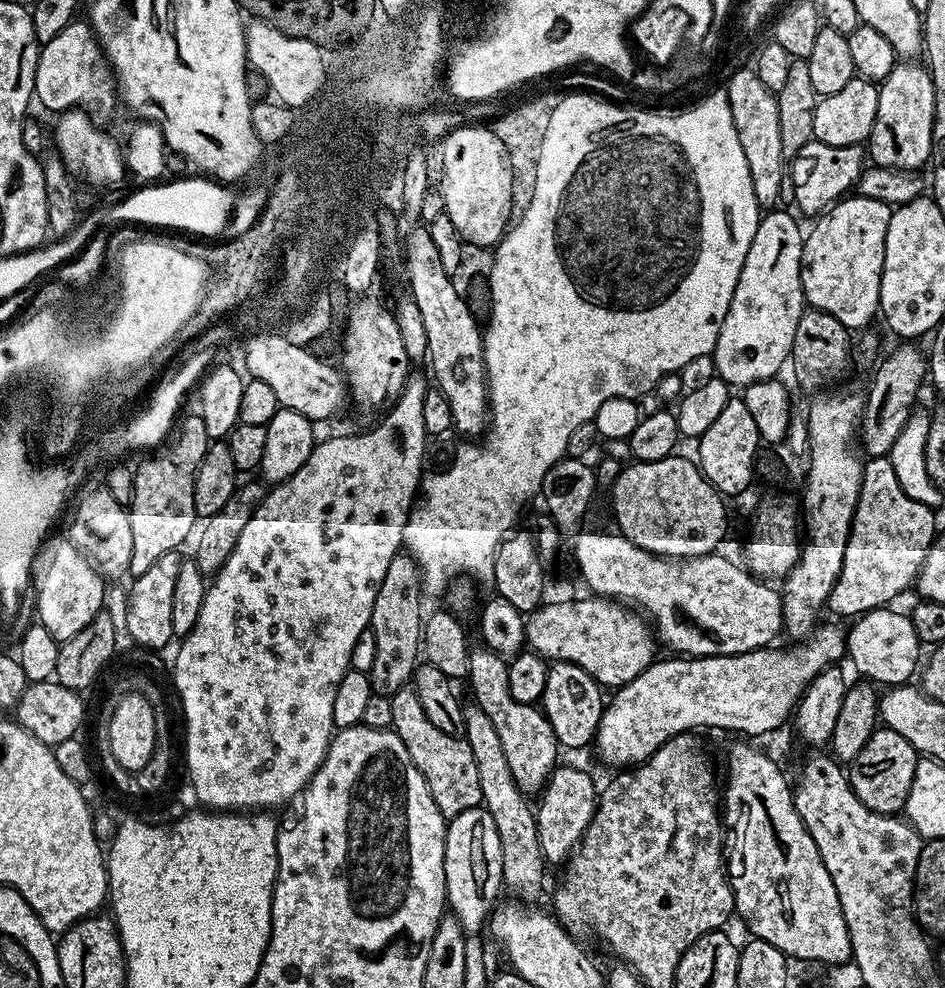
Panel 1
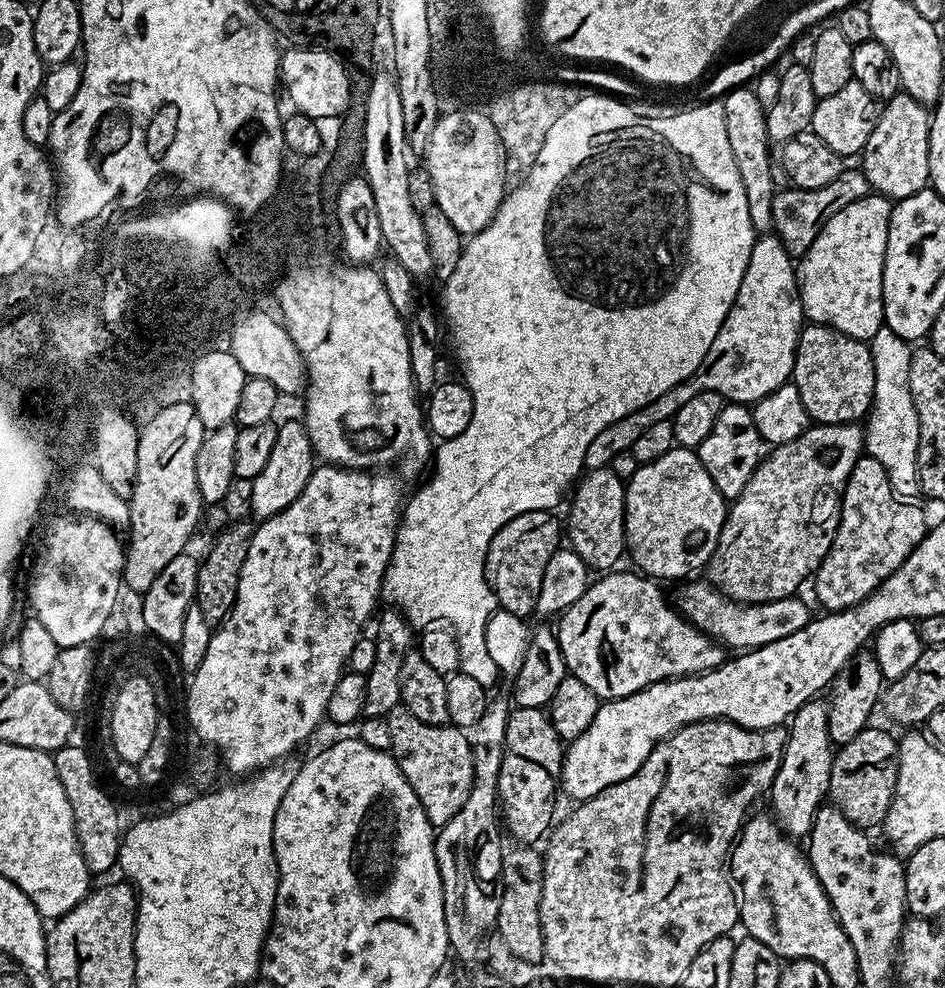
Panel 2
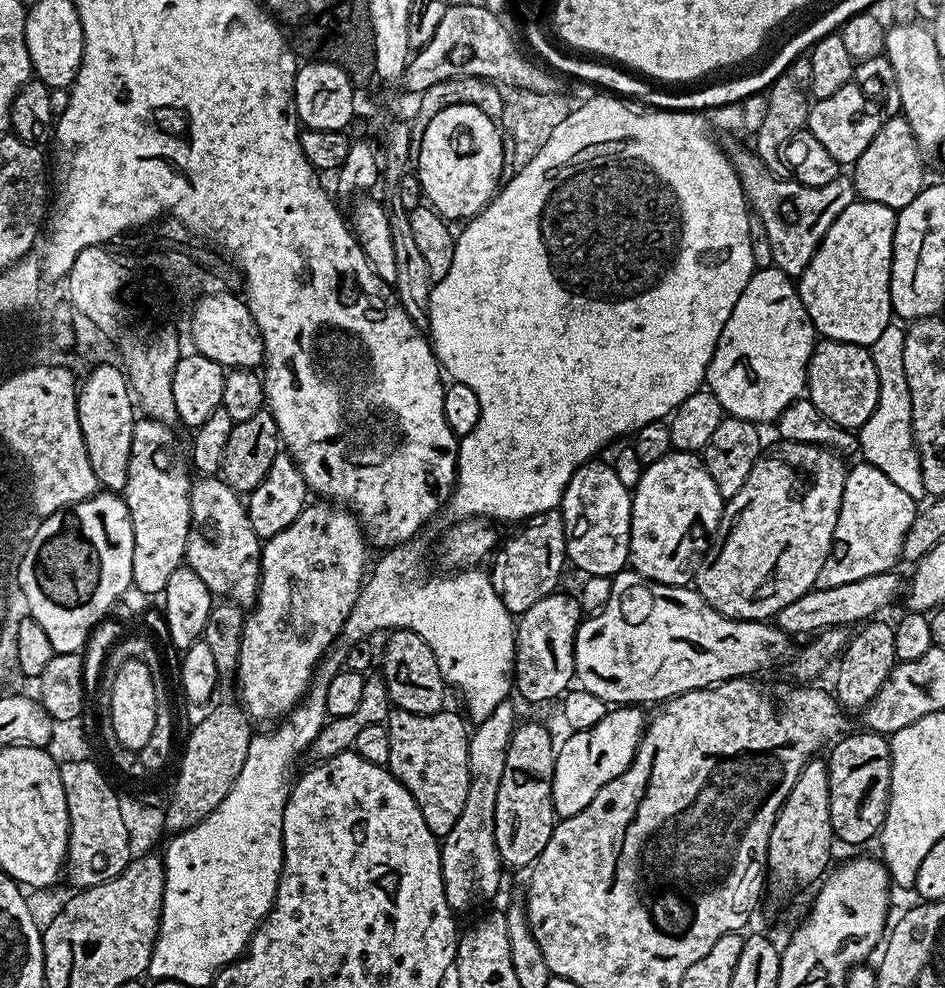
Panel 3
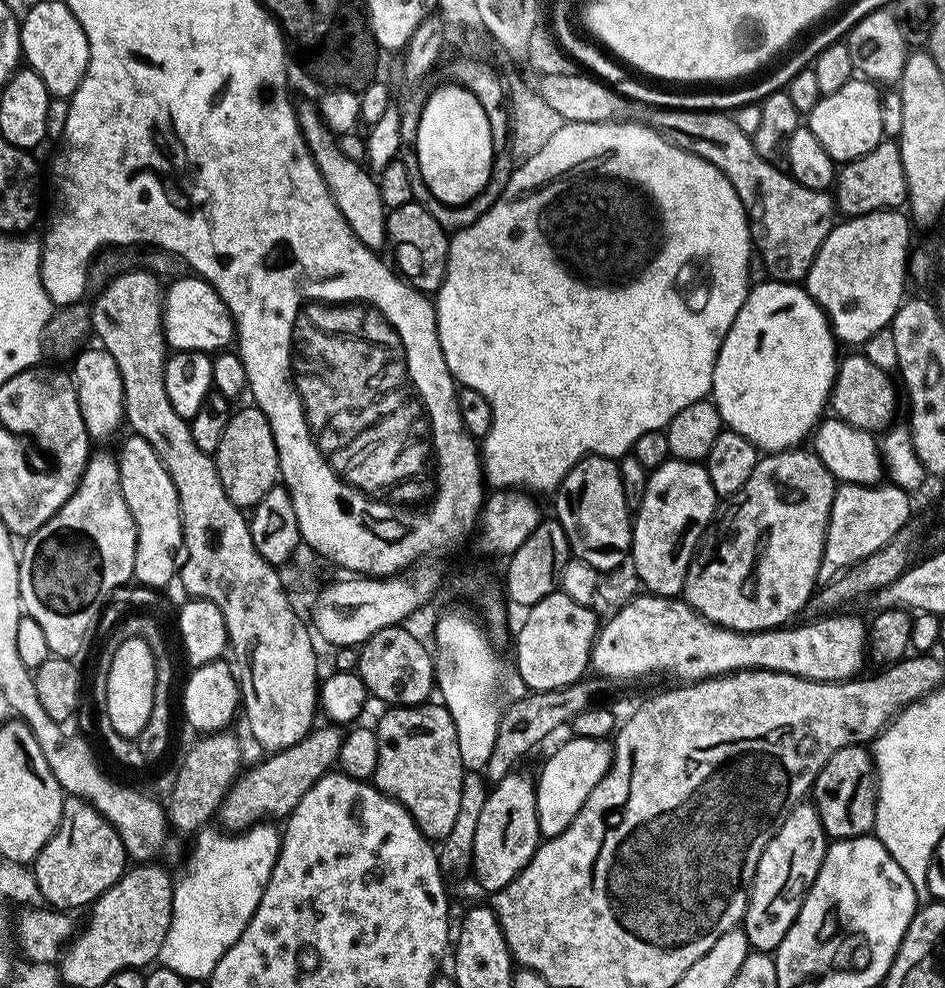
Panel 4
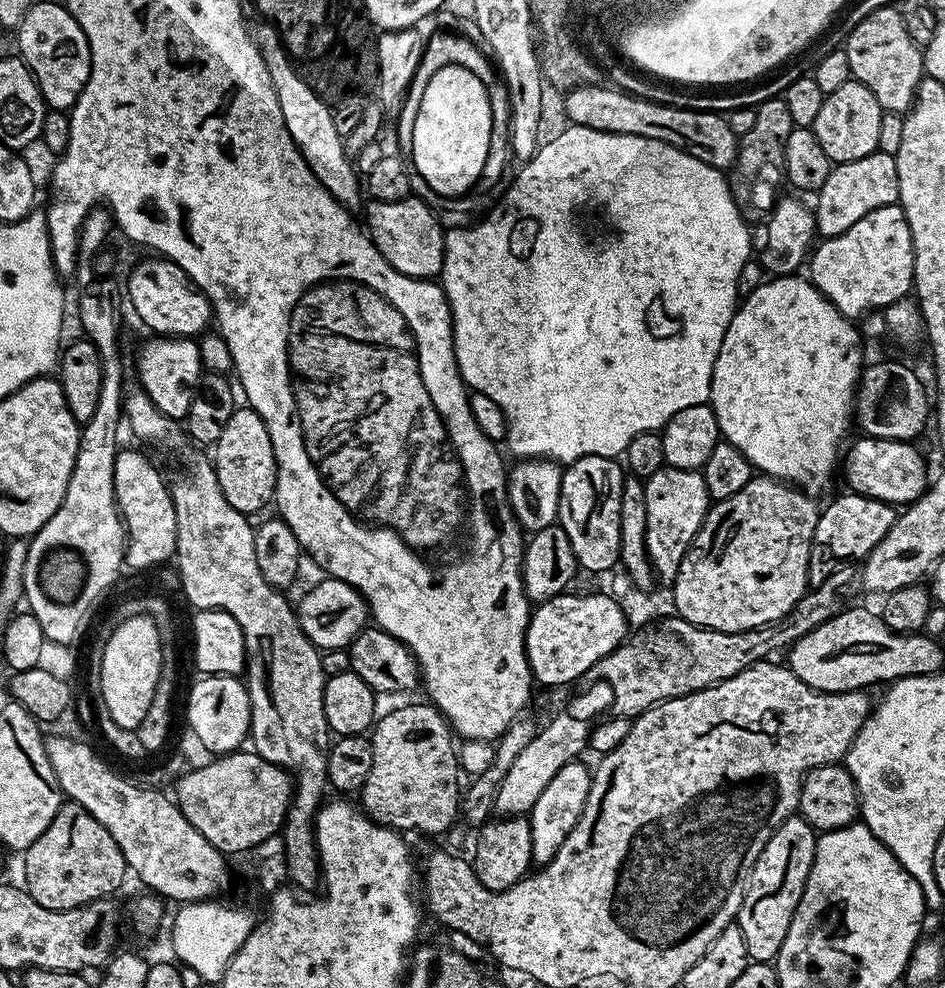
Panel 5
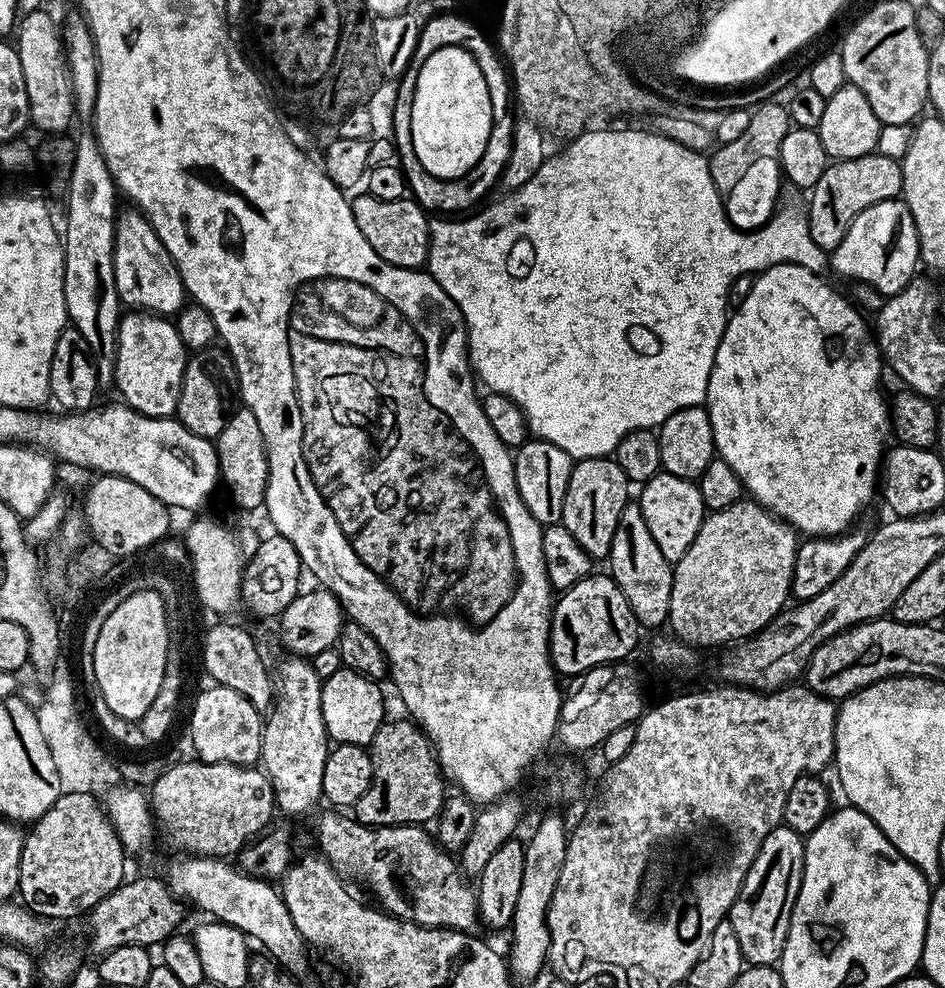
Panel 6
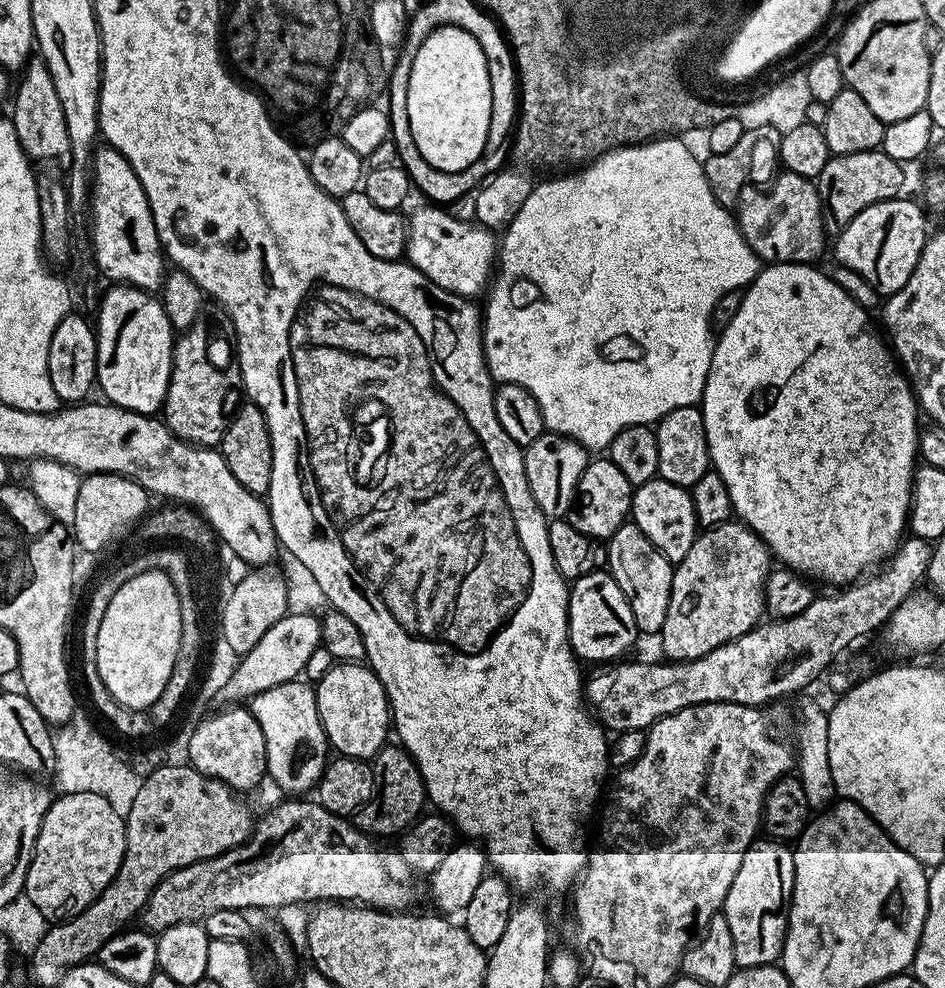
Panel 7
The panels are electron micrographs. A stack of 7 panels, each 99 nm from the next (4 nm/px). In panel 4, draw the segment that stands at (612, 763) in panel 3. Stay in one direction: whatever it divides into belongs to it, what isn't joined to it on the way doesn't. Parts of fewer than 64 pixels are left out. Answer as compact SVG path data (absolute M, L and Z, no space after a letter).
M572 736L549 754L548 761L540 768L540 776L535 777L541 837L562 834L562 830L566 830L566 826L574 822L586 798L590 798L590 790L594 790L594 786L598 786L598 782L602 782L602 778L608 773L608 767L612 765L612 750L613 745L607 739Z

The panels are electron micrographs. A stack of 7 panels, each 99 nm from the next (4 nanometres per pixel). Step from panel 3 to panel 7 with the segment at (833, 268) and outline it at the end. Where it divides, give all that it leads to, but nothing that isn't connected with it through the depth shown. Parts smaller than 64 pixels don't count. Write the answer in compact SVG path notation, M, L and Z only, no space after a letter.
M904 199L883 200L874 206L866 206L866 210L862 210L862 214L858 214L851 222L839 229L840 237L836 240L836 260L841 265L860 274L880 294L891 294L897 292L902 286L906 286L906 278L910 278L924 249L925 209L919 203L916 205L914 201Z

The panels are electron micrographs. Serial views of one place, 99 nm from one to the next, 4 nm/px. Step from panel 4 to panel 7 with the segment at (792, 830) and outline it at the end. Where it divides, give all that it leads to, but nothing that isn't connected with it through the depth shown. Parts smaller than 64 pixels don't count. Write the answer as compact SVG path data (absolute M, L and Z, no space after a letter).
M771 838L757 839L746 850L746 858L742 858L742 866L738 866L738 874L730 886L730 894L726 894L722 909L730 926L730 938L734 938L737 969L776 964L781 959L793 890L792 848Z

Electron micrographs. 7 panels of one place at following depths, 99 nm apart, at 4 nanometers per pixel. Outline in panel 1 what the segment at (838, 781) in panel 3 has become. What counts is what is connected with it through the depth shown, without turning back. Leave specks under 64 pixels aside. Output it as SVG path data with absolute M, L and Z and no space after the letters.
M880 726L874 734L870 734L870 742L858 750L858 758L854 758L847 765L846 775L858 802L868 806L883 816L894 816L903 813L906 798L910 794L910 786L914 782L914 770L918 753L902 734Z

